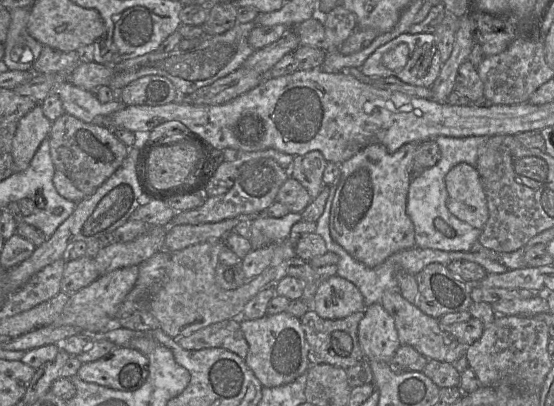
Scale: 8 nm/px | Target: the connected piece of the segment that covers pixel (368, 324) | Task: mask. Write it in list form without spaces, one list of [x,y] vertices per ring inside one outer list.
[[[379,303],[366,307],[358,326],[358,338],[366,360],[387,364],[401,346],[393,317]]]

